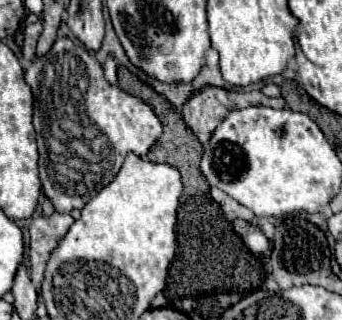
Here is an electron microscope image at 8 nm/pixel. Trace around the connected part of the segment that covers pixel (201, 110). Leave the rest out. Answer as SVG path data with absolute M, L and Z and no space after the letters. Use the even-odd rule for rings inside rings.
M205 87L197 95L189 99L183 107L183 119L199 143L207 143L215 131L215 127L225 119L225 111L231 109L245 109L249 105L265 105L273 109L283 109L283 97L271 99L265 97L261 91L227 91L221 87Z

